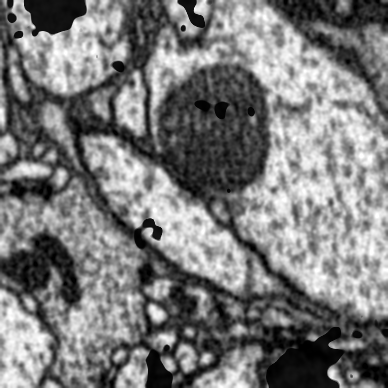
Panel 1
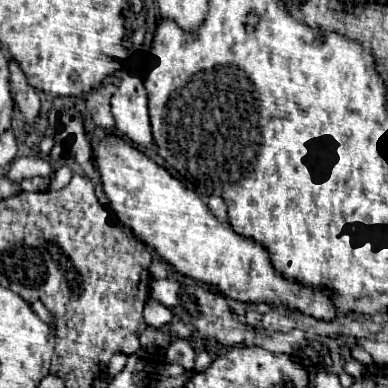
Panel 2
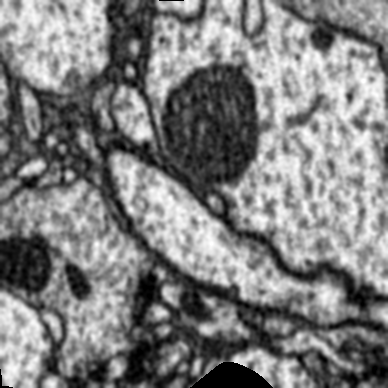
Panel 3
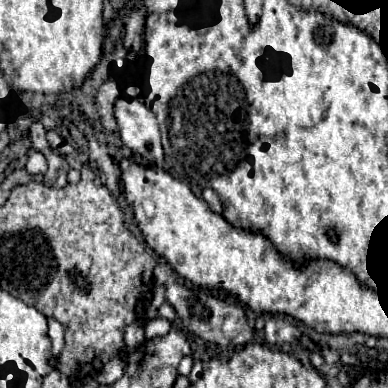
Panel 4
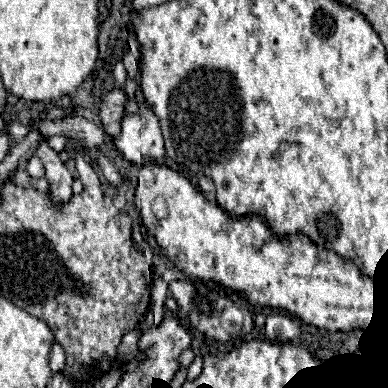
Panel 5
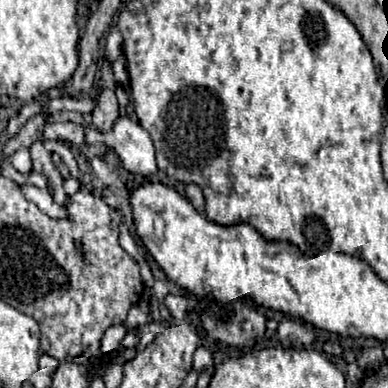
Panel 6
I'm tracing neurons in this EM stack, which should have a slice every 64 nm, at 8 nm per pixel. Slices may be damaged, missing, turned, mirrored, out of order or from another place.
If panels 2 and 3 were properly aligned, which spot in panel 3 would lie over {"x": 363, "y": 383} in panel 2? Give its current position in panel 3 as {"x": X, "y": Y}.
{"x": 363, "y": 383}

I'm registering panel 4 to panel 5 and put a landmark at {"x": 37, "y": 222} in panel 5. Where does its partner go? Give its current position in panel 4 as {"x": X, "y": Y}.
{"x": 36, "y": 215}

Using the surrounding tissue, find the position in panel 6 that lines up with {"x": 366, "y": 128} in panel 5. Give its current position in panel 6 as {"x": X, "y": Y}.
{"x": 356, "y": 139}

